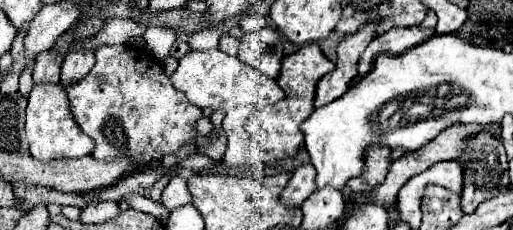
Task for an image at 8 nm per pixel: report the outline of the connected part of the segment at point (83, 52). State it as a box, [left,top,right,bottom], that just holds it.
[62,48,96,84]

